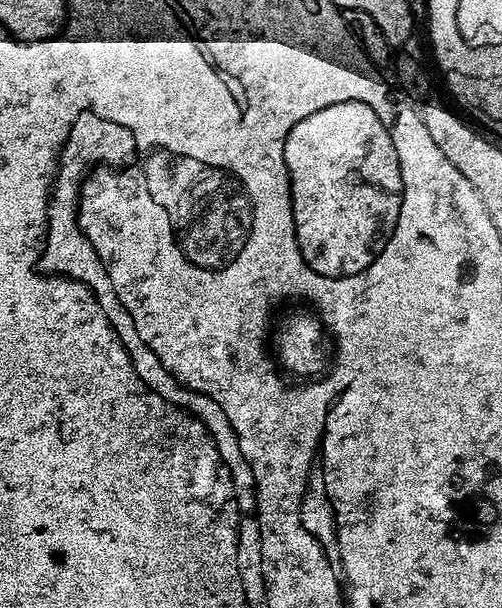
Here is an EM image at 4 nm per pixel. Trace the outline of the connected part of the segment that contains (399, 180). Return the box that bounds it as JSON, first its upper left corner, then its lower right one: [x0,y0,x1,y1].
[281,98,405,282]

